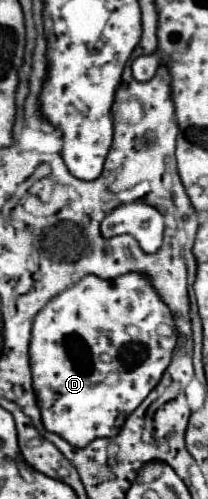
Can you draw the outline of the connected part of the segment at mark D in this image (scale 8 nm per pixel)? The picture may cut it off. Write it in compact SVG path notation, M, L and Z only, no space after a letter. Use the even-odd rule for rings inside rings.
M137 272L104 280L96 274L86 274L74 286L54 296L32 322L30 338L30 370L32 388L38 398L42 424L48 432L62 436L76 448L88 446L94 438L108 438L120 432L128 414L132 414L144 398L156 388L164 370L172 360L176 346L176 326L168 306L160 300L147 277ZM156 336L160 360L156 360ZM100 354L110 354L110 362L100 360ZM116 372L120 376L116 386L106 384L106 376ZM116 420L116 428L114 428Z

